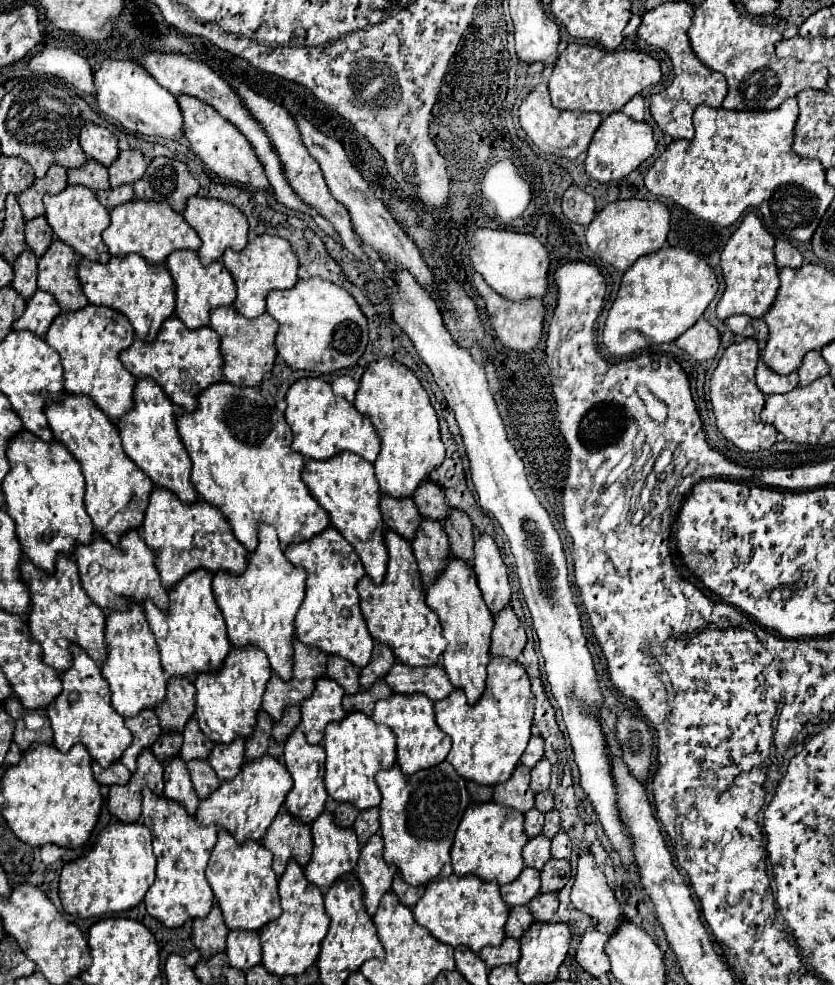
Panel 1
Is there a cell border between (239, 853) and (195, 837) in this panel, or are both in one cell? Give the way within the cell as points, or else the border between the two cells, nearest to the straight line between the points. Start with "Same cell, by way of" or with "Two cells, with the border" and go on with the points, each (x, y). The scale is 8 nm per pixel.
Two cells, with the border (215, 903), (215, 896), (206, 878), (205, 871), (212, 850), (217, 842), (219, 828)

